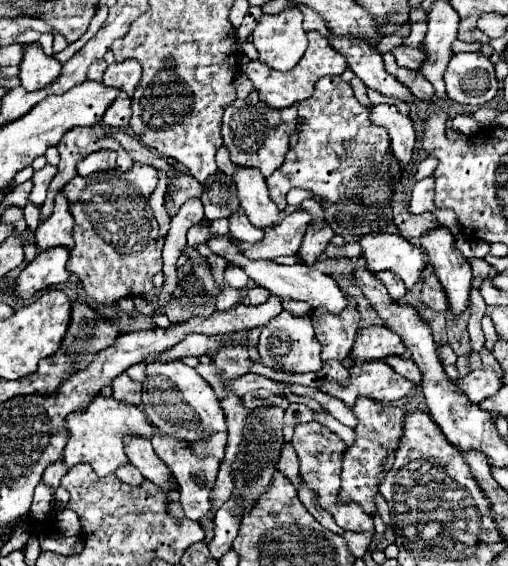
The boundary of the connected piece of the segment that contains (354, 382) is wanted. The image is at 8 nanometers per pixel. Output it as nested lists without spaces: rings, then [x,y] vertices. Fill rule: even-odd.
[[[385,361],[353,365],[349,369],[349,375],[351,375],[351,379],[345,387],[341,383],[325,381],[319,387],[319,391],[341,399],[347,407],[353,407],[359,397],[393,403],[415,391],[415,383],[403,381],[403,377],[399,373],[395,373]]]

